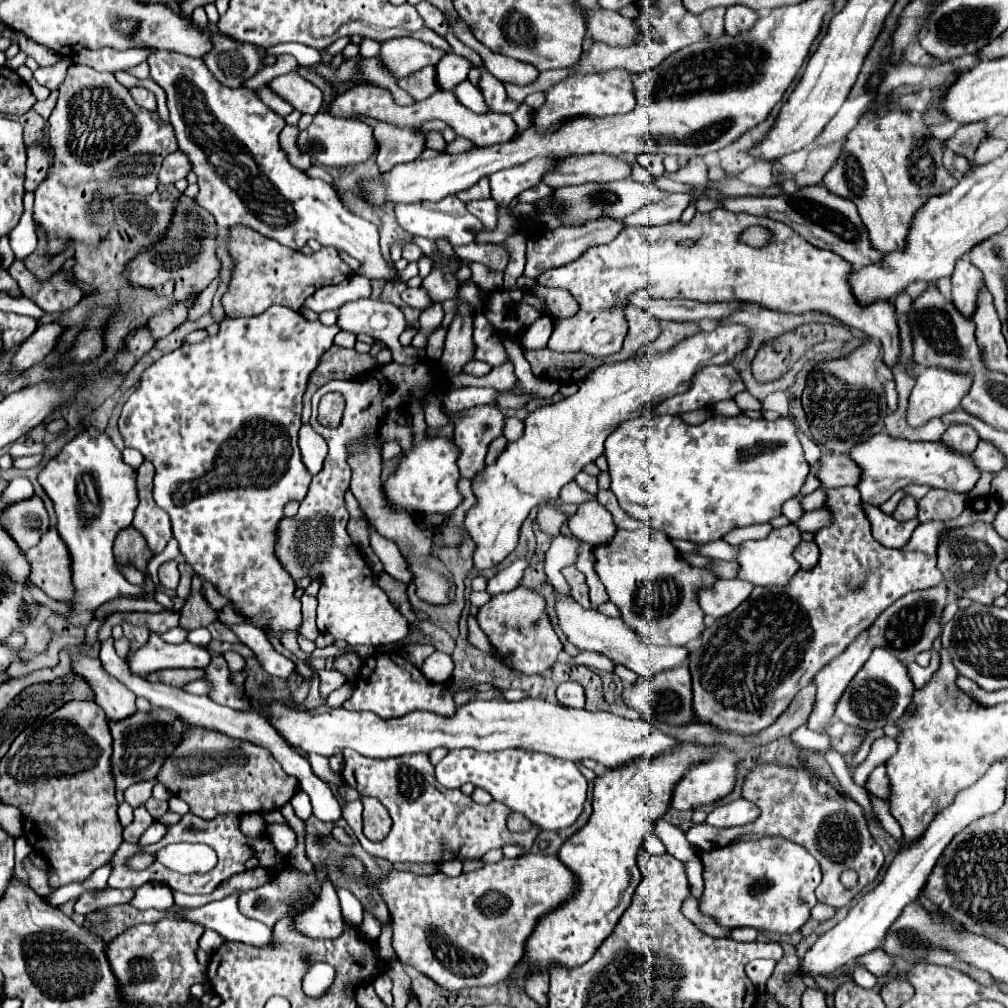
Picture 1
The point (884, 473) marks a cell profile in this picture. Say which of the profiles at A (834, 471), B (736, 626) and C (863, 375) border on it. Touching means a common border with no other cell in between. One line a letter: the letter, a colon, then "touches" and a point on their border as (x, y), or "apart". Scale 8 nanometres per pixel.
A: touches (856, 466)
B: touches (859, 494)
C: touches (865, 440)

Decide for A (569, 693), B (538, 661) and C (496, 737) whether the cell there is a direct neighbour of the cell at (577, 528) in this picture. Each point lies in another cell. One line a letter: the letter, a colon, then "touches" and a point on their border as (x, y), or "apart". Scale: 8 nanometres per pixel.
A: apart
B: apart
C: apart

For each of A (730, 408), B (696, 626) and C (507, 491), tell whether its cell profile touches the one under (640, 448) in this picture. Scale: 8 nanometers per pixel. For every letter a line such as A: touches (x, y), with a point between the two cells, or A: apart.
A: touches (726, 415)
B: touches (661, 531)
C: touches (617, 426)

